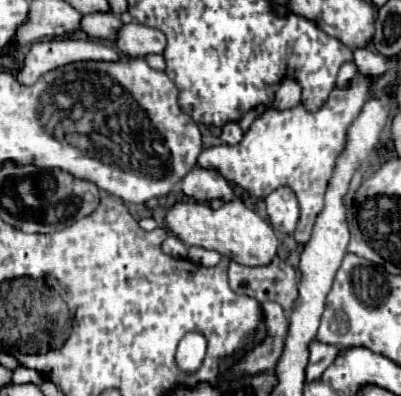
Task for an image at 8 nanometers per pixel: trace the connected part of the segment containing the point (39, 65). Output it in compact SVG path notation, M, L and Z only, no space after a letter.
M53 40L37 42L31 46L25 68L19 72L17 80L25 86L33 86L43 74L63 68L73 62L117 62L121 54L95 40Z

